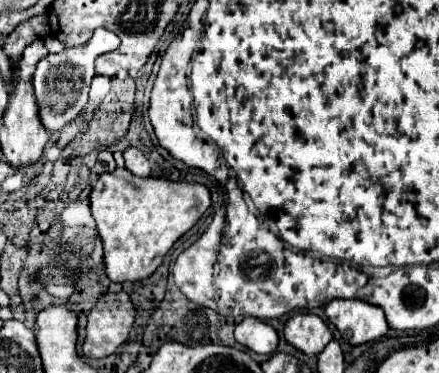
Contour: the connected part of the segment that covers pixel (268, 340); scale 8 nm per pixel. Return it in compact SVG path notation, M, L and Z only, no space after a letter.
M245 318L241 324L235 326L235 340L257 352L257 354L273 354L279 342L277 332L273 330L273 326L261 322L261 320L253 320L253 318Z

